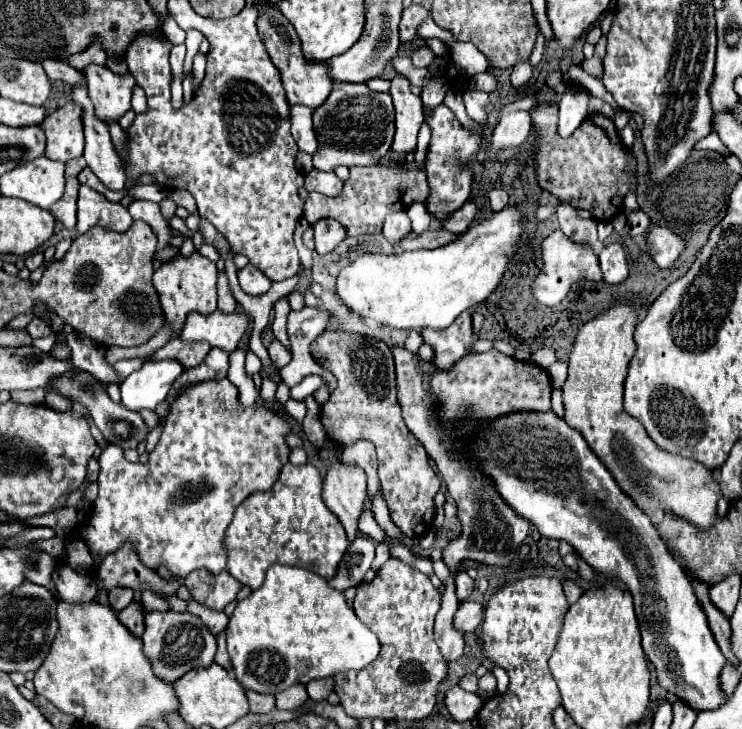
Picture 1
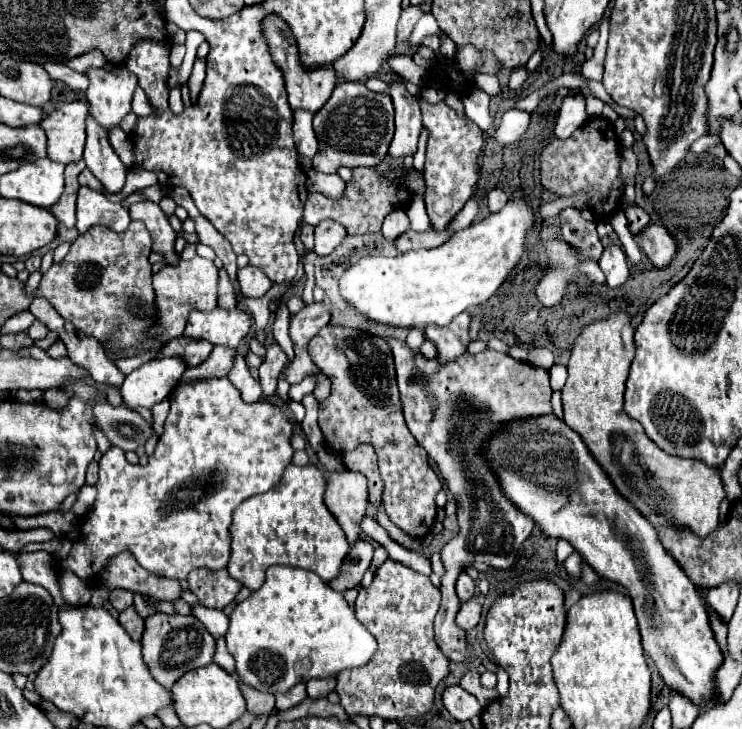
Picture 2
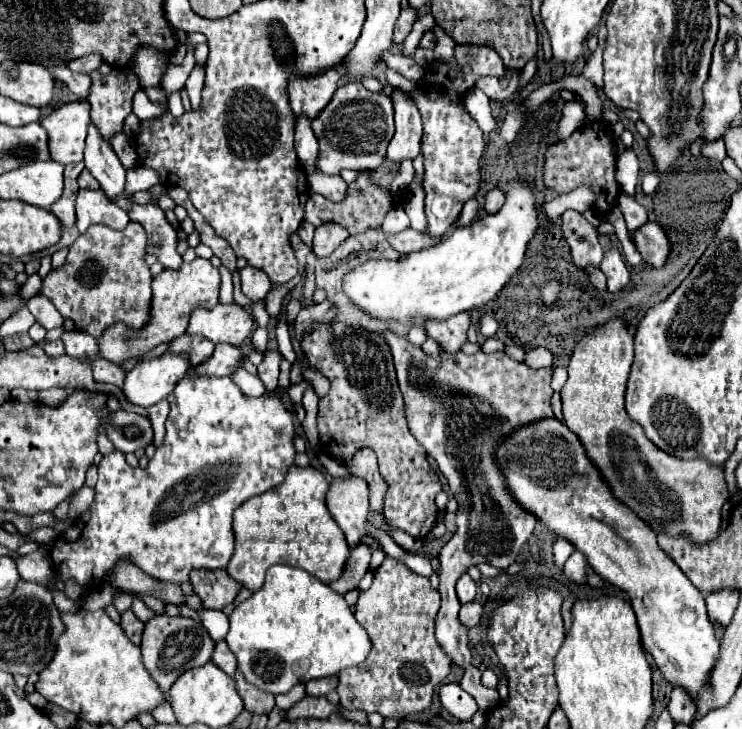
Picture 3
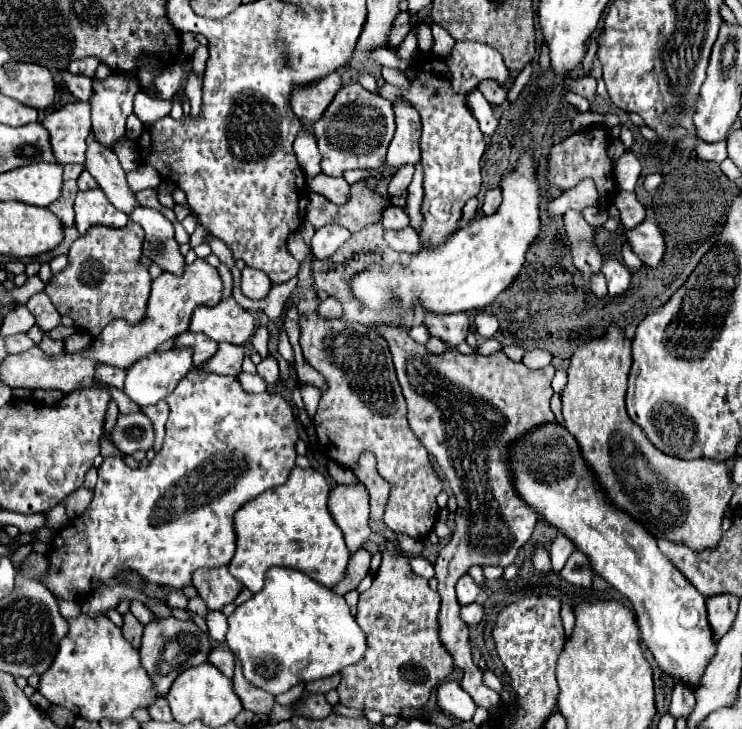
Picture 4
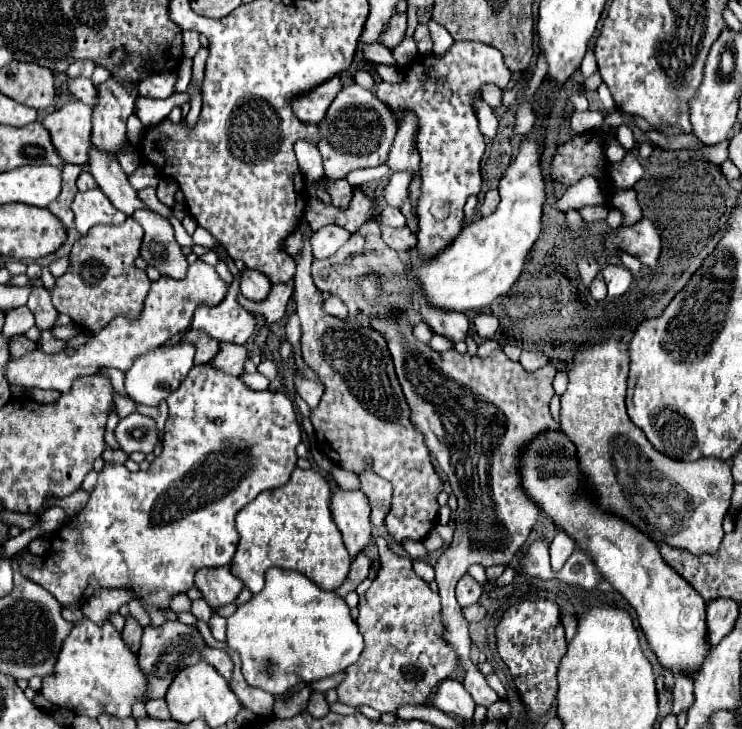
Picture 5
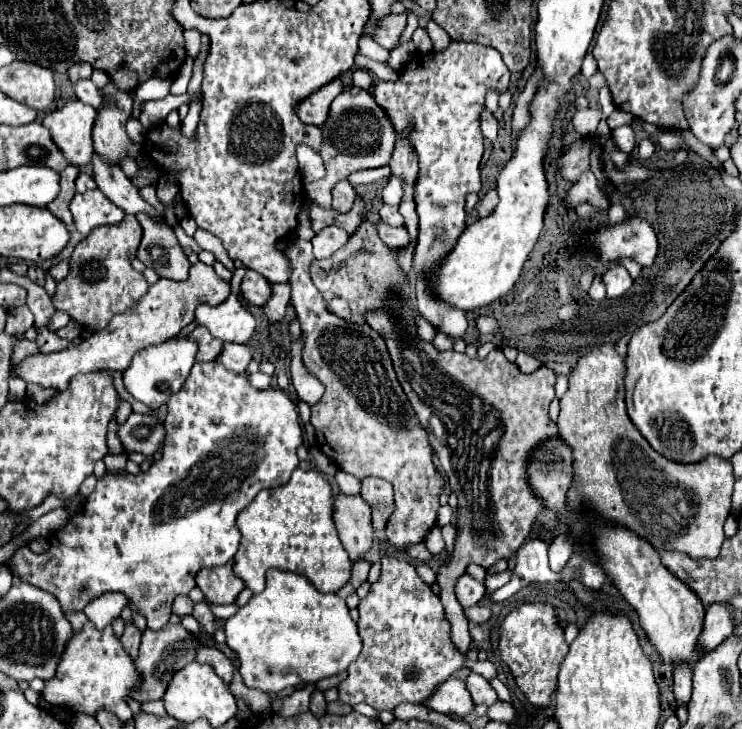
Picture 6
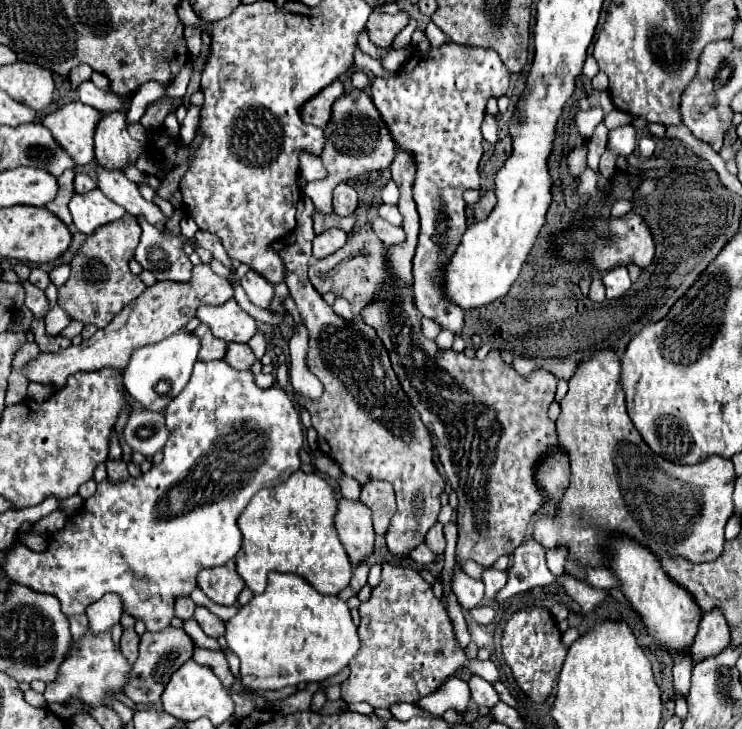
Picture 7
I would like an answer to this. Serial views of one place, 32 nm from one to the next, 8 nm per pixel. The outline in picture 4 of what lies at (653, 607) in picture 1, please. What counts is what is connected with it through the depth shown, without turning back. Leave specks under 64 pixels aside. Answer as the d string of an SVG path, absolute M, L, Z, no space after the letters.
M546 424L514 444L510 462L514 486L524 502L534 506L558 532L566 534L590 558L592 568L630 600L642 638L658 666L666 674L696 686L716 652L706 620L706 600L666 560L644 526L608 504L594 474L588 472L578 442L560 424Z

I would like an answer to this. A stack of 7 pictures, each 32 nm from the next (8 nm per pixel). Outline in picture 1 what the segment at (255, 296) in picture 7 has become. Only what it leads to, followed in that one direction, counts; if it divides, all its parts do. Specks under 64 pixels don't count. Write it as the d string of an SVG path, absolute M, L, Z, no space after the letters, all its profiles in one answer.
M252 264L238 270L238 280L240 280L242 290L250 296L262 296L272 286L272 282L258 268L254 268Z

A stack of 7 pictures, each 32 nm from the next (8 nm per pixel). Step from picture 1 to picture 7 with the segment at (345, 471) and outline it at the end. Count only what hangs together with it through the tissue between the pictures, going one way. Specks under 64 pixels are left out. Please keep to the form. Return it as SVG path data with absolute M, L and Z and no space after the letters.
M342 498L338 502L336 530L348 552L348 558L354 564L364 562L374 550L374 528L370 510L360 502Z

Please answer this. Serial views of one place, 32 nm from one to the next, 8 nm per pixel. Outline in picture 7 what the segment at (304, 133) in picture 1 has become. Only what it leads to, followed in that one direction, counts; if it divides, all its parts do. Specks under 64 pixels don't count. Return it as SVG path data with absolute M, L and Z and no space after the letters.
M302 152L300 154L300 174L306 182L322 180L322 178L326 178L326 168L322 166L322 160L318 156Z

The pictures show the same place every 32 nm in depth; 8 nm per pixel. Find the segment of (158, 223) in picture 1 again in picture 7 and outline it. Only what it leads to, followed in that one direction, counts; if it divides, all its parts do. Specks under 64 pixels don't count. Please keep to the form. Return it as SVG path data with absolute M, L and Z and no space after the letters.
M144 218L138 220L142 226L142 238L136 248L136 262L150 270L156 280L188 282L192 278L192 262L182 250L182 242L176 236L164 236L164 230L154 228Z

